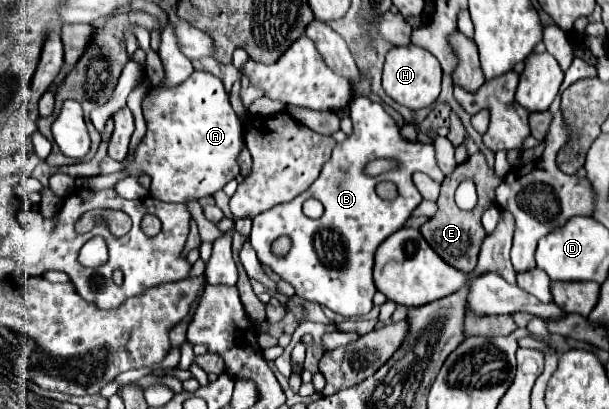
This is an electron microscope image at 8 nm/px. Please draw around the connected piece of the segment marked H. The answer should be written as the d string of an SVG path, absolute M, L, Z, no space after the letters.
M417 45L393 47L385 57L385 67L383 67L385 93L399 105L409 107L413 111L425 109L437 101L437 97L441 93L441 77L443 77L443 71L441 71L437 57L433 57L429 51L425 51Z

